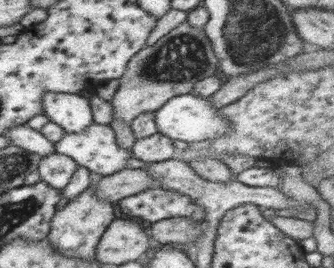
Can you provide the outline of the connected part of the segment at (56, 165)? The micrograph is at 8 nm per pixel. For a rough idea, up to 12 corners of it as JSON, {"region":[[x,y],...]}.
{"region":[[55,152],[42,157],[36,169],[41,181],[61,189],[78,164]]}

